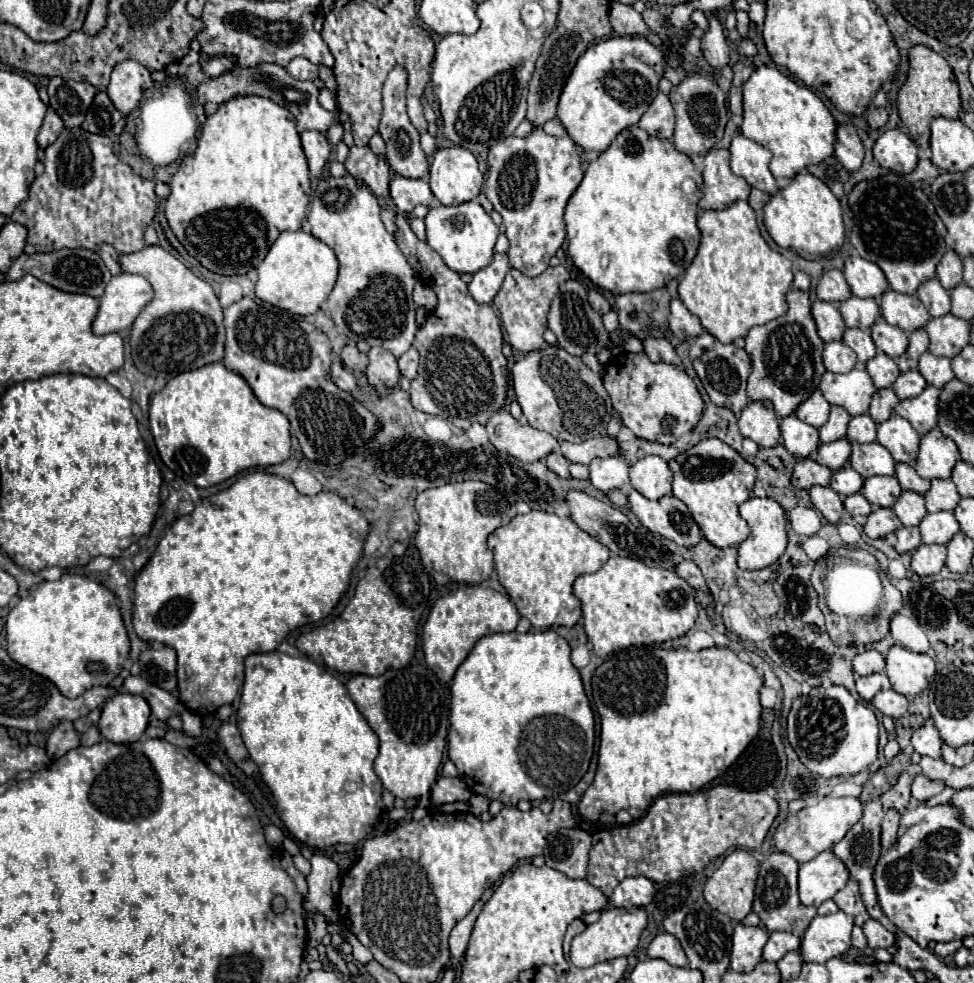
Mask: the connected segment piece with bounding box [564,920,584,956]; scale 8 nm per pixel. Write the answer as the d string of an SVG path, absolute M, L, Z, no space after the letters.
M582 920L570 922L568 932L566 932L566 936L564 936L564 954L566 954L566 956L570 954L570 942L572 942L572 938L574 938L576 934L580 934L582 930L584 930L584 922L582 922Z

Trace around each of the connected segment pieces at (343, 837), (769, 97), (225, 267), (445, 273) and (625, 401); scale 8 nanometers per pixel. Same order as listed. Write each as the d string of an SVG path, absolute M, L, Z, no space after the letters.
M282 652L250 654L246 658L246 678L244 678L244 688L242 688L240 708L238 708L238 730L242 734L242 740L248 748L250 758L260 768L262 780L268 784L268 788L272 790L272 796L276 798L276 806L278 806L278 814L280 814L282 822L296 841L313 850L323 851L328 846L334 846L334 844L358 844L372 832L372 826L378 822L378 818L382 816L382 810L384 810L382 782L376 776L374 766L372 766L374 758L378 756L378 736L374 734L374 730L368 726L366 718L354 706L354 702L348 696L348 690L344 688L344 684L338 682L329 670L321 668L310 658L296 658L296 656L288 656L288 654L282 654Z
M756 68L742 86L742 102L744 122L740 130L772 152L770 172L774 178L792 178L808 164L818 164L834 152L836 120L810 88L784 76L778 68Z
M238 96L234 100L228 100L226 104L222 104L216 114L208 116L206 124L200 130L198 136L198 146L196 152L186 156L178 168L178 172L172 176L170 180L170 196L166 200L166 220L174 232L174 236L180 240L180 244L186 248L186 252L190 256L194 256L204 268L222 274L222 276L244 276L248 274L252 268L256 268L264 256L268 254L270 246L276 242L278 234L284 230L300 230L302 220L306 218L306 210L308 210L308 202L310 202L310 178L308 178L308 164L306 164L306 156L304 150L300 146L300 134L296 130L296 120L294 116L284 108L278 106L276 102L268 100L268 98L258 98L258 96Z
M398 214L396 224L398 248L418 278L438 296L436 310L428 314L412 344L418 348L420 366L418 378L414 378L410 386L410 402L416 410L446 418L462 430L474 422L486 424L496 410L504 408L508 392L508 362L502 356L502 326L490 304L476 302L468 294L468 286L460 280L460 274L450 270L426 242L420 242L414 236L406 216Z
M624 352L612 358L604 368L602 380L622 424L630 428L638 438L672 444L682 434L692 432L702 418L704 400L694 380L674 364L652 362L644 352Z

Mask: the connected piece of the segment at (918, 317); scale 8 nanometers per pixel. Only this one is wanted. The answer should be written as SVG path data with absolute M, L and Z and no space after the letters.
M890 288L880 296L880 314L888 324L906 332L926 326L926 322L932 318L916 296L900 294Z

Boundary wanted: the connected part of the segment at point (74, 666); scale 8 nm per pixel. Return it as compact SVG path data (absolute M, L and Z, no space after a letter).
M66 572L56 582L38 584L26 598L20 598L16 602L6 620L6 642L8 654L18 664L54 682L66 698L78 698L84 690L92 686L110 684L122 672L124 660L130 652L128 632L114 592L98 582L88 580L86 576Z

